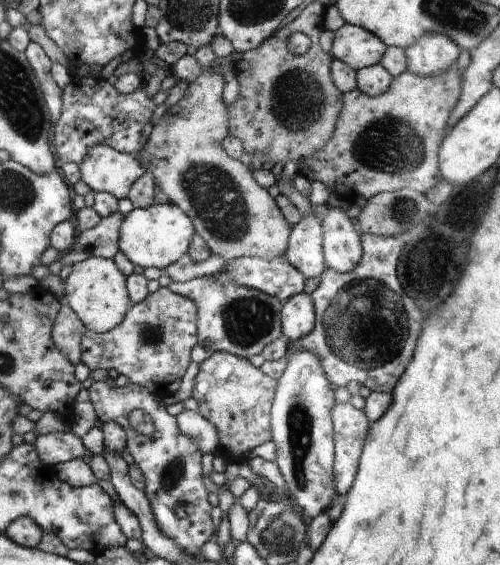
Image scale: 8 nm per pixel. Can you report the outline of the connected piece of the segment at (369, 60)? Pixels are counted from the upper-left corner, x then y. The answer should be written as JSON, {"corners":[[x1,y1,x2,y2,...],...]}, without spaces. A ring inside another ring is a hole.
{"corners":[[345,23,335,31,331,53,358,71,380,64,387,49,386,43,373,32]]}

